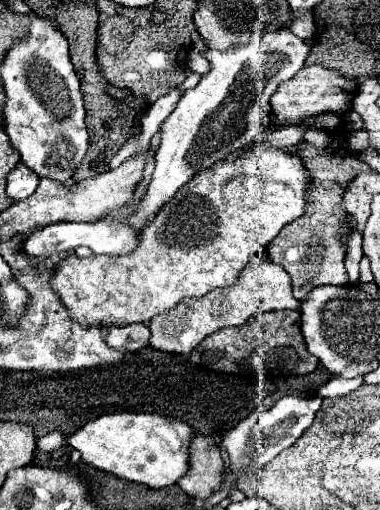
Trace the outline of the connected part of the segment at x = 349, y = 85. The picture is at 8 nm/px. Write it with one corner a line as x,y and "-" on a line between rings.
306,65
298,71
298,75
286,83
282,83
272,97
272,109
274,109
274,125
298,125
302,119
320,115
320,113
346,113
352,107
352,97
356,95
356,83
352,79
342,77
342,73
336,73
332,69
326,69
322,65

